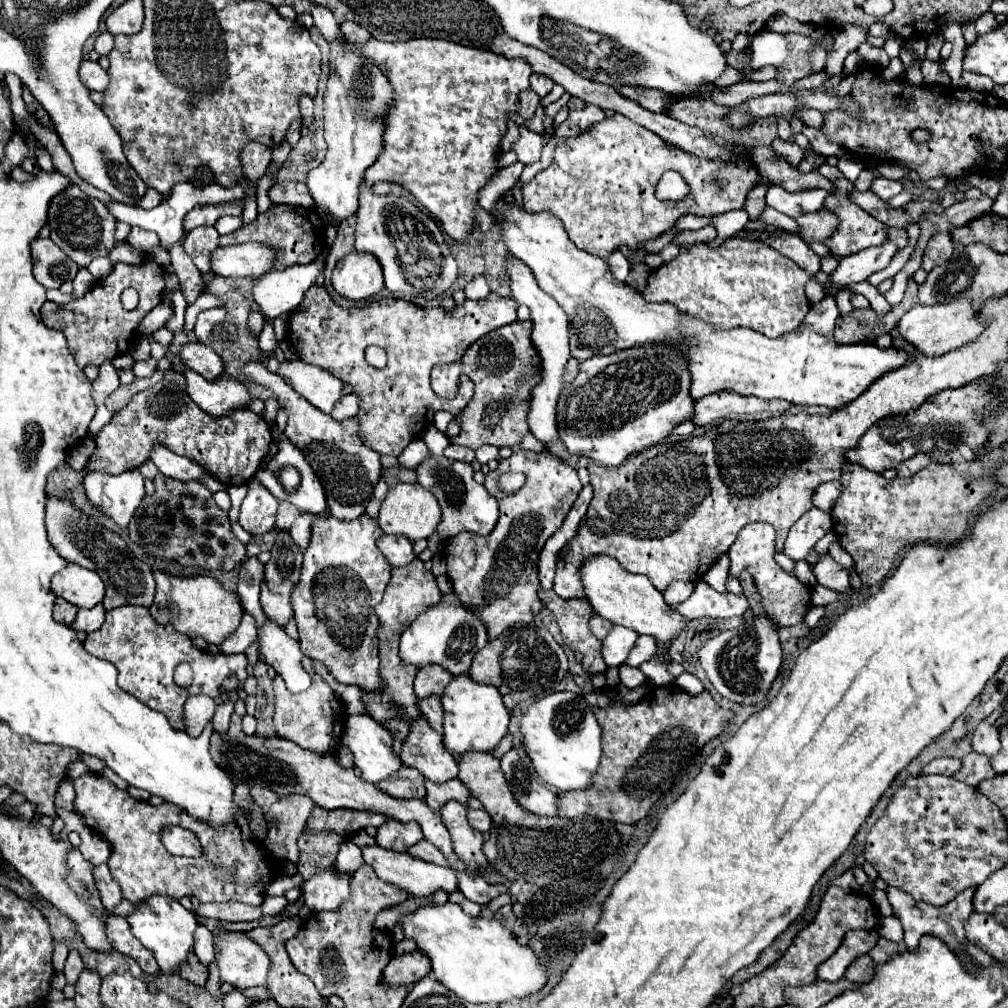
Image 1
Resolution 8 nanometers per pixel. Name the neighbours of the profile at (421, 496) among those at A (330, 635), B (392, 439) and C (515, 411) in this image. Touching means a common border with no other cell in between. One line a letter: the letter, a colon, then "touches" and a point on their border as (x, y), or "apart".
A: touches (379, 525)
B: apart
C: apart

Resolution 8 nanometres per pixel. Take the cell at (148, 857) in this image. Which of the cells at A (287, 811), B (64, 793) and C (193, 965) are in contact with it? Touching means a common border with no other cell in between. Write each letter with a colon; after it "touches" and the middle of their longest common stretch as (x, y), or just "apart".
A: touches (268, 852)
B: touches (74, 790)
C: apart

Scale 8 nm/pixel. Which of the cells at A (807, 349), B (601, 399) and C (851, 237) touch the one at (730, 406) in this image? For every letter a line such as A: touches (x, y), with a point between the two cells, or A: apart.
A: touches (737, 393)
B: touches (694, 409)
C: apart

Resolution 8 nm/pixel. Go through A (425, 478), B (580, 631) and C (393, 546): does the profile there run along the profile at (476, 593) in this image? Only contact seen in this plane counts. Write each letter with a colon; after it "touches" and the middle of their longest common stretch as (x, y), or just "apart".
A: touches (494, 525)
B: touches (539, 598)
C: apart

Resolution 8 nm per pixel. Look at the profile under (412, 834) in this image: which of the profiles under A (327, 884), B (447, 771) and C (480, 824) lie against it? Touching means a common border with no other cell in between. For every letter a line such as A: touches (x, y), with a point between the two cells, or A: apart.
A: apart
B: apart
C: apart

